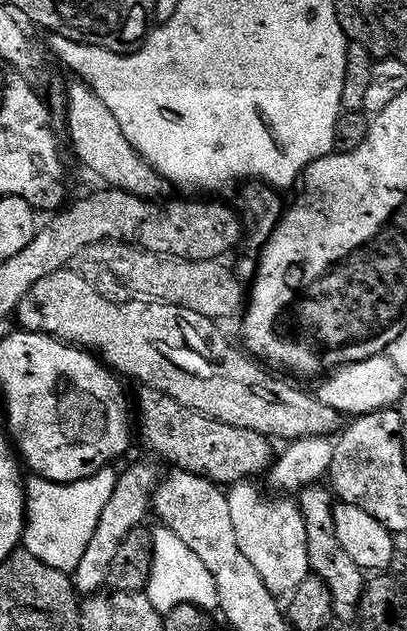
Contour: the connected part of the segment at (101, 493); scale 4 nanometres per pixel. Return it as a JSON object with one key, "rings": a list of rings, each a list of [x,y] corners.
{"rings":[[[113,467],[101,469],[95,476],[70,485],[56,485],[34,476],[25,486],[24,552],[35,555],[35,559],[47,563],[47,567],[55,567],[55,571],[76,573],[79,559],[83,559],[87,543],[91,543],[91,535],[95,535],[95,527],[99,527],[103,507],[111,503],[111,491],[115,491],[119,476],[115,470]]]}

